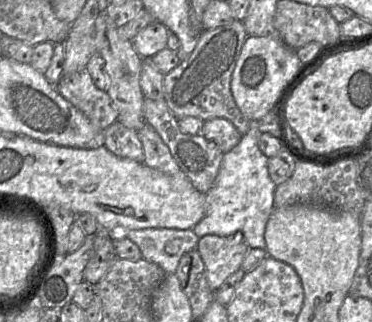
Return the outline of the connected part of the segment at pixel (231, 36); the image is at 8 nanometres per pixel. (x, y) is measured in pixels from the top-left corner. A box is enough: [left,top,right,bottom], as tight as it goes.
[164,20,254,135]

